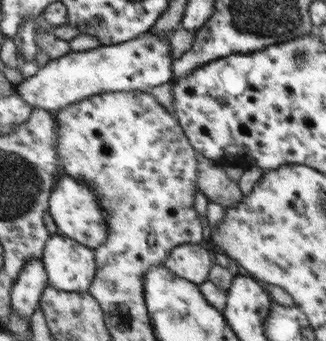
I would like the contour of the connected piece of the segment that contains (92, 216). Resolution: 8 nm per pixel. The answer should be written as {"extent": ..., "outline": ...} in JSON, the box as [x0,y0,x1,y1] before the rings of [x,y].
{"extent":[48,173,108,250],"outline":[[[66,173],[60,177],[60,181],[56,182],[56,188],[52,191],[48,215],[55,220],[58,234],[72,238],[93,250],[102,246],[108,238],[108,222],[104,219],[101,198],[96,197],[96,193],[88,183],[70,177]]]}

